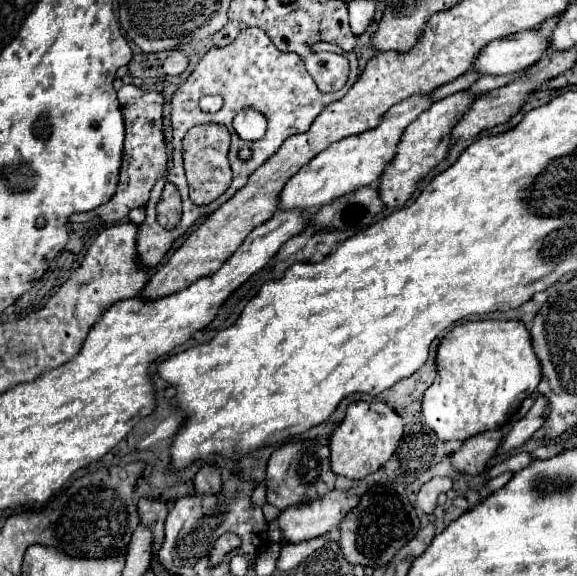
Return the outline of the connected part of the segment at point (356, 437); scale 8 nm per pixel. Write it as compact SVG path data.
M352 402L344 420L330 436L330 466L346 478L364 478L376 472L398 448L404 432L402 418L386 402Z

